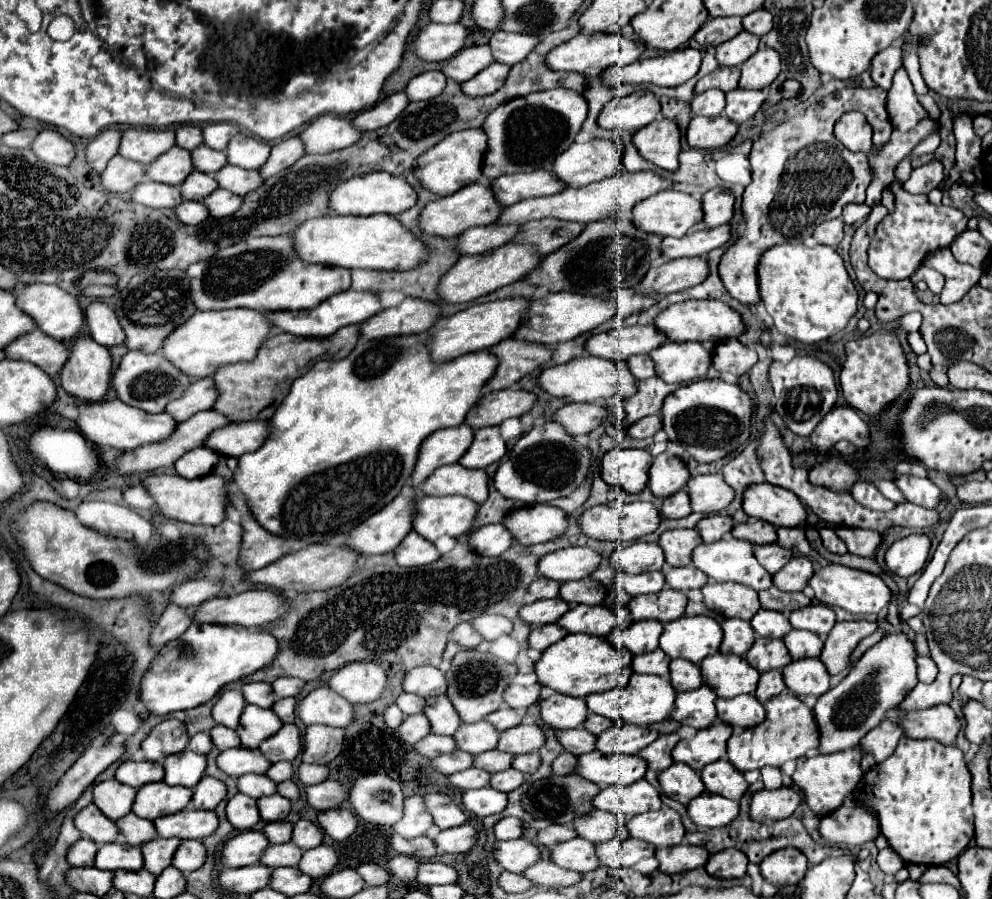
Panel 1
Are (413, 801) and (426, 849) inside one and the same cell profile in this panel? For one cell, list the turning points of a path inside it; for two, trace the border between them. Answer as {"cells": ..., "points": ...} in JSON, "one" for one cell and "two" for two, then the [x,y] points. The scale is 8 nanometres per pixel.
{"cells":"two","points":[[393,836],[394,834],[397,834],[407,839],[417,838],[418,836],[425,835],[426,831],[428,831],[429,828],[434,824]]}

